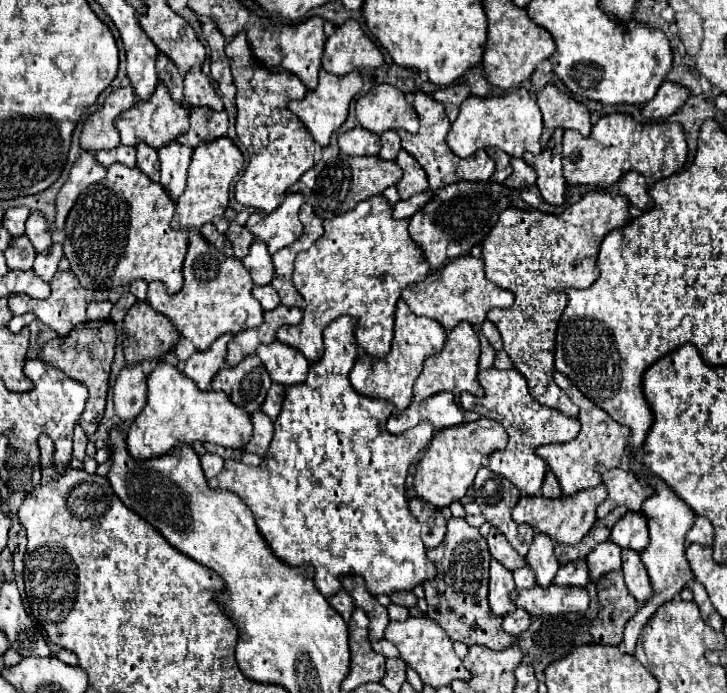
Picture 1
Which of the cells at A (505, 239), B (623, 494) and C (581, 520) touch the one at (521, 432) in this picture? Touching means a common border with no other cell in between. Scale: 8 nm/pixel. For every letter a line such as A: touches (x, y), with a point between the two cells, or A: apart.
A: touches (537, 400)
B: apart
C: touches (530, 494)

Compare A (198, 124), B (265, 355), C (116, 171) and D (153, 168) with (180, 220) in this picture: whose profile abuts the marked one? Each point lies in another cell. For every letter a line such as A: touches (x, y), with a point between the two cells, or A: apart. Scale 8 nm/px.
A: touches (209, 139)
B: apart
C: touches (171, 220)
D: apart

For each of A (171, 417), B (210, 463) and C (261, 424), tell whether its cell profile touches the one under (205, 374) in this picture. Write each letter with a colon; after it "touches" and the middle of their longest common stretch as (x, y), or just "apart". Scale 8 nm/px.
A: touches (194, 381)
B: apart
C: apart

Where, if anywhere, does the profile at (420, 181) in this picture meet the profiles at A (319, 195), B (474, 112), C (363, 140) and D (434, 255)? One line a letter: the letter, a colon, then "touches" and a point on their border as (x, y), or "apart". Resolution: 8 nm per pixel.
A: touches (401, 171)
B: apart
C: apart
D: touches (414, 195)

